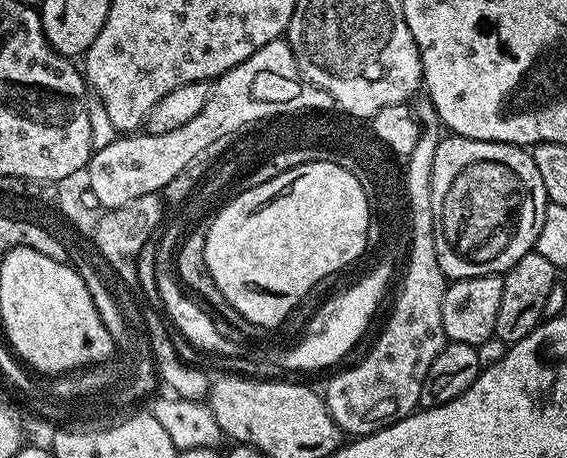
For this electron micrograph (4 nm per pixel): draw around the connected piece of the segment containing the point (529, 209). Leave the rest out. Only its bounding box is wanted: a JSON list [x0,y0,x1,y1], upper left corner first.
[432,134,549,281]

